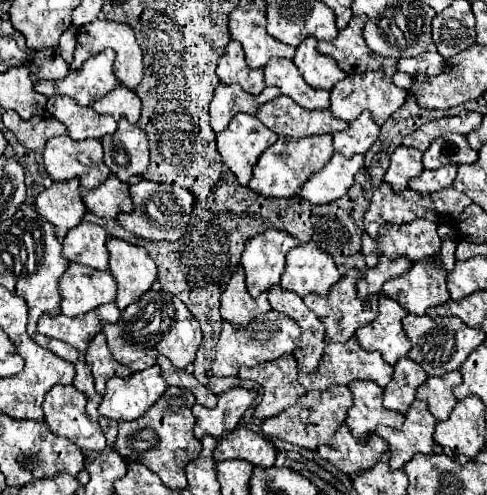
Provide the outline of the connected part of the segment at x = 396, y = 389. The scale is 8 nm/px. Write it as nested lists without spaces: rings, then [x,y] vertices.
[[[409,357],[399,359],[395,365],[393,381],[383,391],[383,405],[397,413],[407,413],[411,403],[415,401],[415,391],[421,383],[425,383],[427,373],[421,365],[413,363]]]

